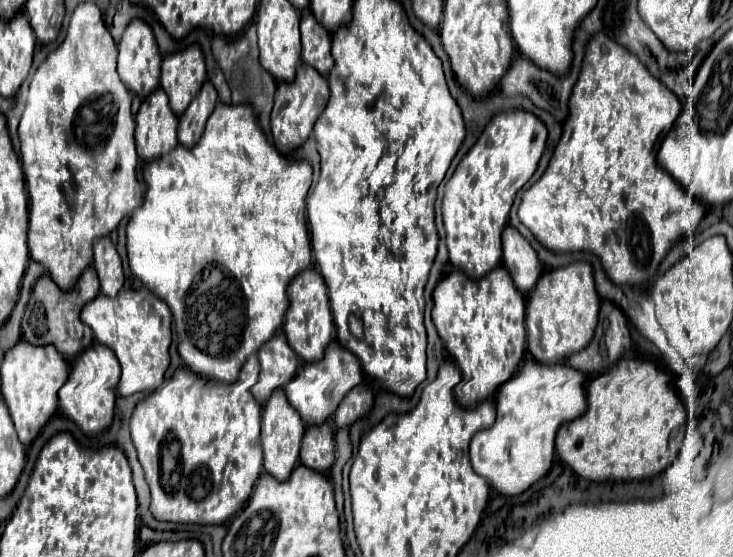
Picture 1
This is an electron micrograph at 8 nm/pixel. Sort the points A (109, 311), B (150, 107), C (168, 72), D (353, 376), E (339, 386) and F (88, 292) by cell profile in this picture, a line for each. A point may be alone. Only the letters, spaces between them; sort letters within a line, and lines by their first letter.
A
B
C
D E
F

